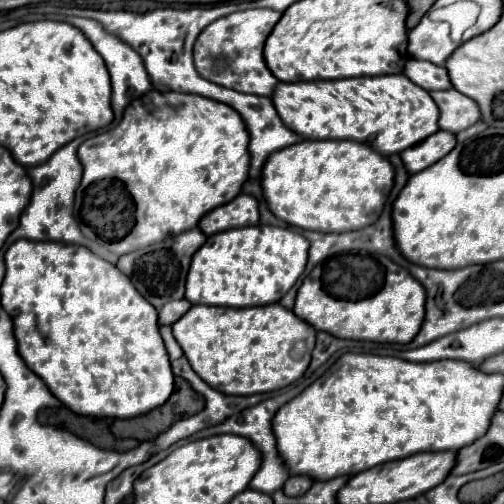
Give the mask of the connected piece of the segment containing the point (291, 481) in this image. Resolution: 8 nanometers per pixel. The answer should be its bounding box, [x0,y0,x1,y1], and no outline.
[283,474,313,496]

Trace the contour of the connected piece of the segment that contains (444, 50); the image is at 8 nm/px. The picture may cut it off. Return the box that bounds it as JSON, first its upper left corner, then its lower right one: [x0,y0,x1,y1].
[407,16,461,64]

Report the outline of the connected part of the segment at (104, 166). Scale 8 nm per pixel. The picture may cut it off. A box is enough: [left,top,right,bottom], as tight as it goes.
[75,90,249,256]

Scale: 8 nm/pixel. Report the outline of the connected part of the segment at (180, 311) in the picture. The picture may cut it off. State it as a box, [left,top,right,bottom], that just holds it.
[159,300,191,326]

